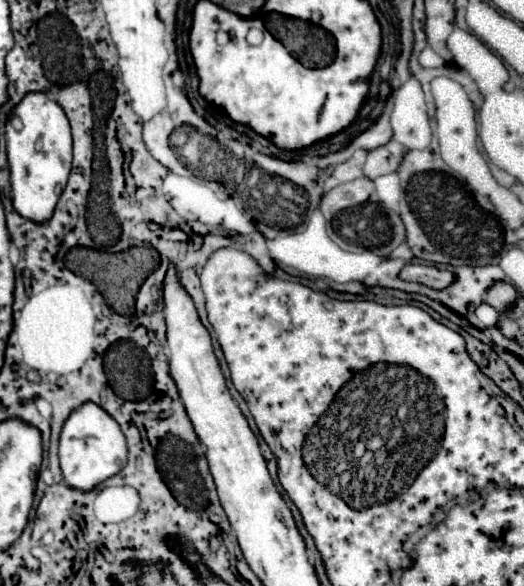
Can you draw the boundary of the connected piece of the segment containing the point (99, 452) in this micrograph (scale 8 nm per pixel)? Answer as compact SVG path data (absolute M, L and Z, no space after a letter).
M84 403L80 411L74 411L72 417L62 427L60 435L60 469L64 483L80 491L90 491L98 483L116 475L128 461L126 439L120 425L96 403Z

